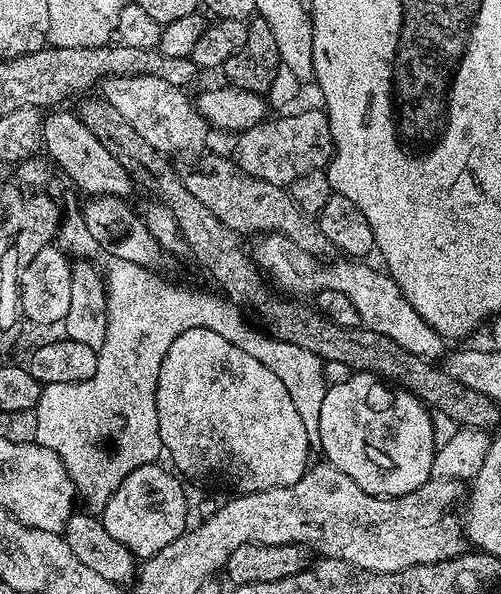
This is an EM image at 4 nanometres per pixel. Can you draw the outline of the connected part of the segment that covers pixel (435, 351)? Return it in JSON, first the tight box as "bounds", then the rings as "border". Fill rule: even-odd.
{"bounds":[252,233,447,359],"border":[[[268,233],[255,241],[258,242],[252,245],[253,259],[277,292],[295,299],[310,299],[326,289],[341,291],[343,295],[348,295],[348,299],[352,299],[352,303],[356,303],[356,311],[360,311],[365,328],[388,335],[388,339],[400,343],[404,351],[412,351],[412,355],[427,359],[441,358],[447,352],[447,342],[418,314],[416,307],[404,299],[400,287],[381,268],[373,269],[366,265],[370,263],[358,259],[338,259],[342,261],[334,262],[319,259],[283,233]]]}

